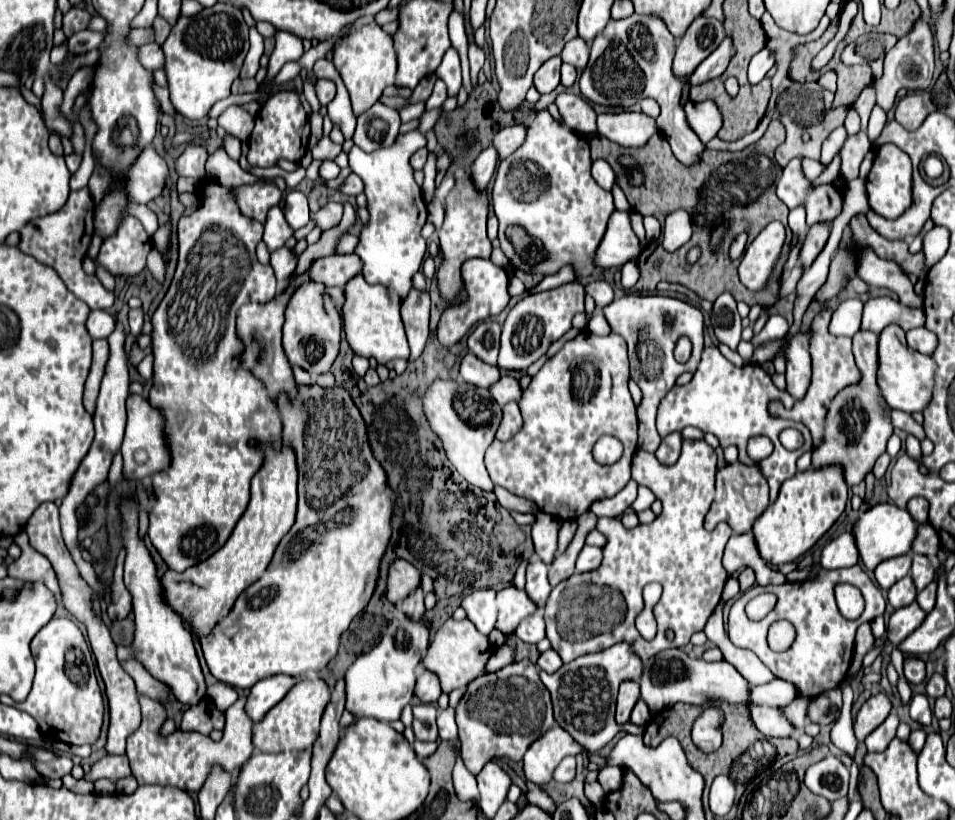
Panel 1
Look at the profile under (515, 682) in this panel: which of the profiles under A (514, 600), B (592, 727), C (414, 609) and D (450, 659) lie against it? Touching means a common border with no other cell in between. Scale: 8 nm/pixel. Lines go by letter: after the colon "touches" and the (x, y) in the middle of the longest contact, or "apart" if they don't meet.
A: apart
B: touches (551, 704)
C: apart
D: touches (472, 680)

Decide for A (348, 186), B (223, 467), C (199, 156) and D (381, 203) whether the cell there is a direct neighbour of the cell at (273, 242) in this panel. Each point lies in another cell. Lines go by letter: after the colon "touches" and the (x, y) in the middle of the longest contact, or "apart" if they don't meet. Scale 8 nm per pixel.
A: apart
B: touches (262, 233)
C: apart
D: apart

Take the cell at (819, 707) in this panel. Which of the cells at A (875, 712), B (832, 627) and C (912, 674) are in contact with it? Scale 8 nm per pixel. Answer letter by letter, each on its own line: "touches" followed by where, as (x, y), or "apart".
A: apart
B: touches (826, 690)
C: apart

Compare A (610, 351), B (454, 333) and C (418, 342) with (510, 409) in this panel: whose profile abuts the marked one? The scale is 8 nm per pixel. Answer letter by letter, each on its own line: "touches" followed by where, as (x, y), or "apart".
A: touches (518, 430)
B: apart
C: apart

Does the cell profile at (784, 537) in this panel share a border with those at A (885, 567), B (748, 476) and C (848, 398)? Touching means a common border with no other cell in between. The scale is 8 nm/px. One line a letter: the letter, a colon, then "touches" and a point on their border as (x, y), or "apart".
A: apart
B: touches (758, 518)
C: touches (837, 464)

